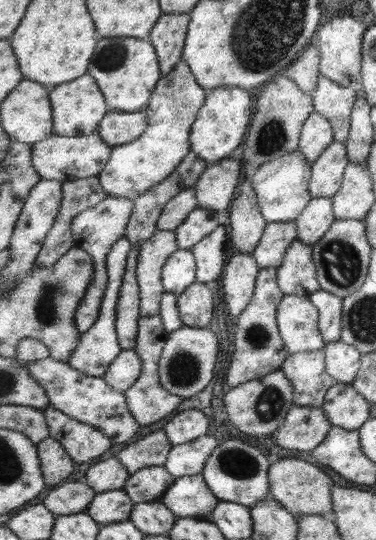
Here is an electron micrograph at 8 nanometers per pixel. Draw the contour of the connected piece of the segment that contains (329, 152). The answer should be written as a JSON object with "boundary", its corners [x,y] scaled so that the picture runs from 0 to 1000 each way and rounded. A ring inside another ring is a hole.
{"boundary":[[[891,261],[832,304],[827,361],[832,365],[891,365],[912,344],[912,330],[931,304],[923,269]]]}

